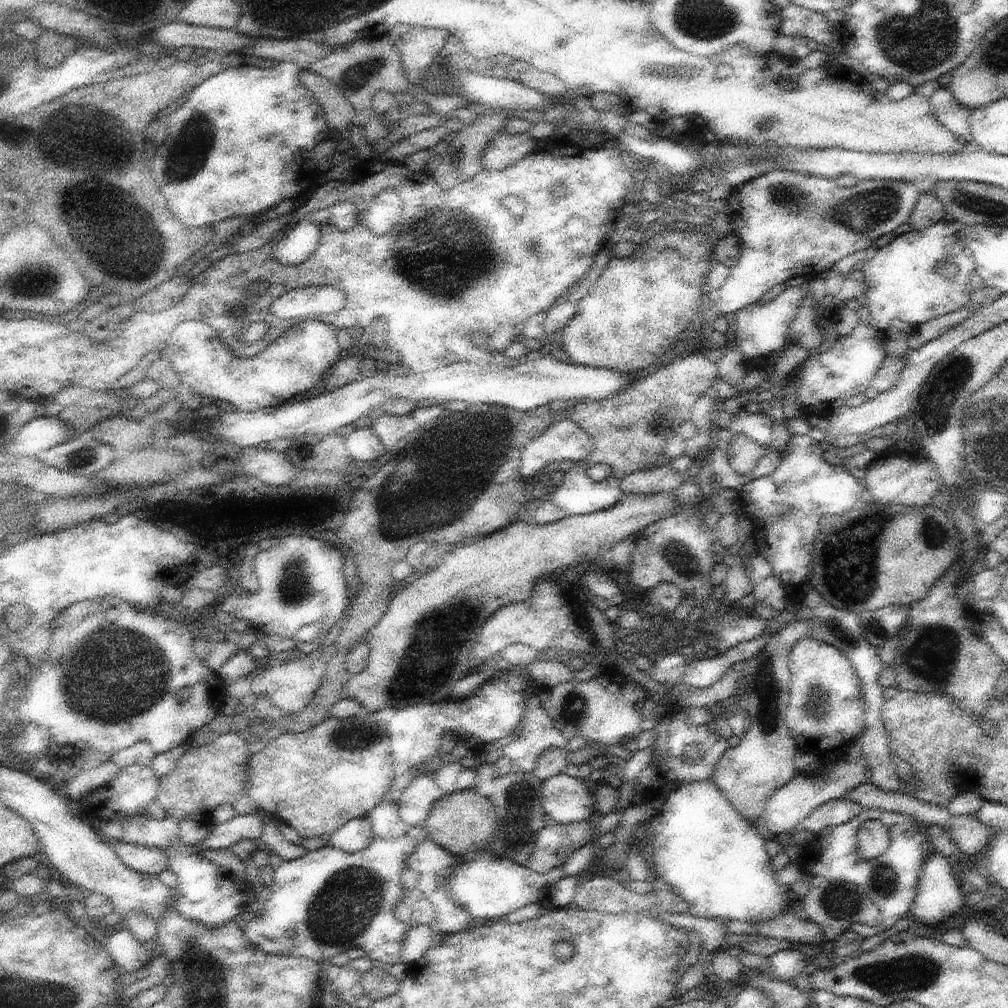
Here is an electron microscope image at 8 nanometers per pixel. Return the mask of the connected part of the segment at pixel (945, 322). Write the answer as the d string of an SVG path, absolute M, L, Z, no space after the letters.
M988 296L982 303L976 303L971 306L964 306L960 310L953 313L938 317L937 319L929 320L923 325L915 328L908 335L908 344L912 351L918 350L930 341L940 338L945 332L948 332L952 327L962 324L967 318L970 318L977 310L980 310L982 305L988 305L992 302Z

